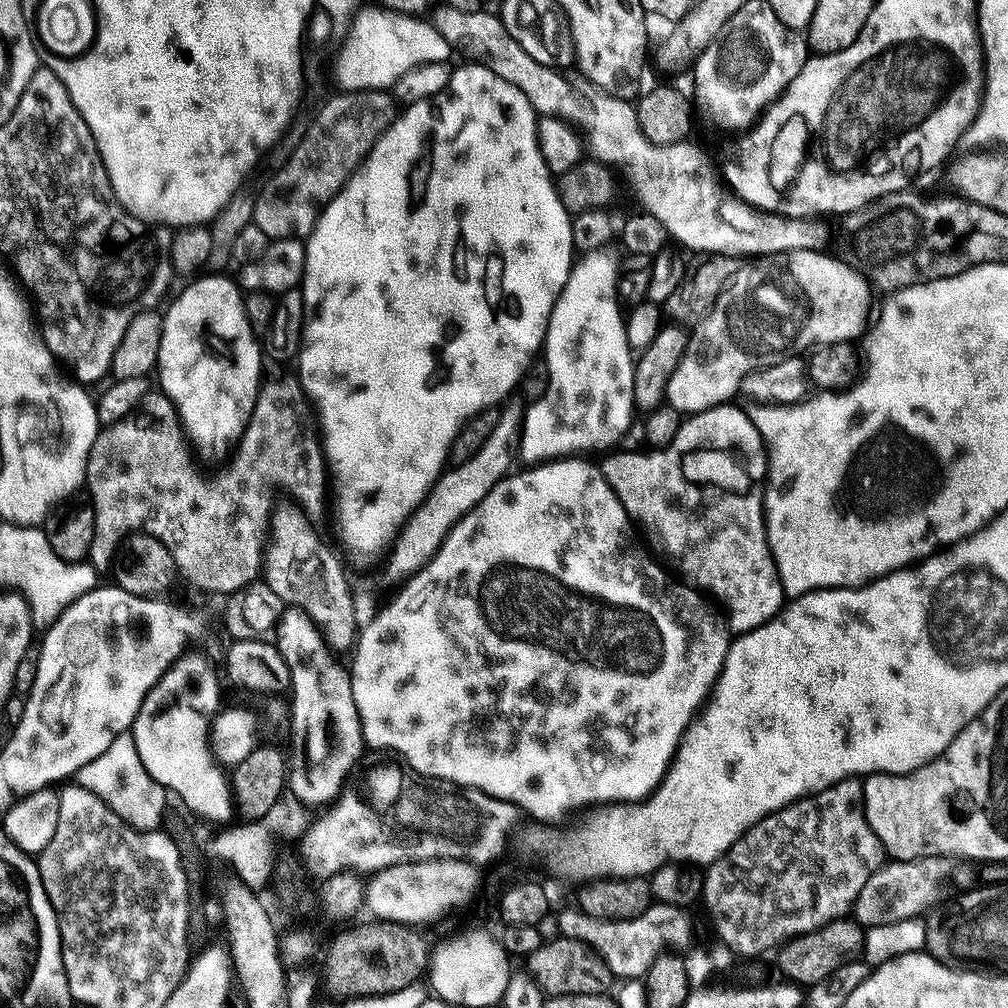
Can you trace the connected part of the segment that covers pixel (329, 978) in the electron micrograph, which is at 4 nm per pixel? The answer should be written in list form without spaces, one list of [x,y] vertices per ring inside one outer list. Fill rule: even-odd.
[[[372,922],[376,924],[360,924],[357,928],[348,928],[340,932],[328,944],[328,953],[324,956],[324,988],[332,998],[341,1001],[355,997],[386,996],[402,990],[419,981],[424,972],[430,968],[430,944],[424,941],[423,931],[406,924],[391,922]]]

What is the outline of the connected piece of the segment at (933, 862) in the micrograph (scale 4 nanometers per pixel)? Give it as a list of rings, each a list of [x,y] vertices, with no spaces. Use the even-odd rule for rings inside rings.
[[[943,856],[889,861],[862,886],[852,911],[853,917],[858,924],[869,928],[923,915],[939,901],[942,888],[952,876],[952,864],[949,857]]]

